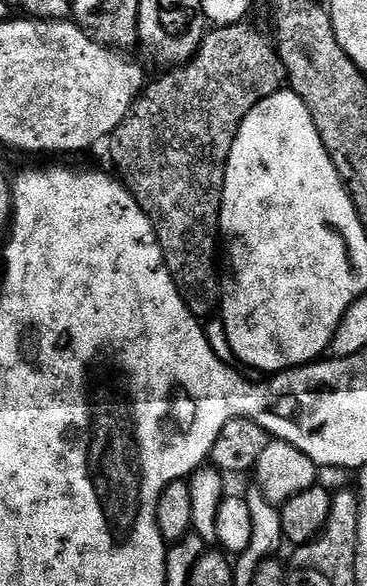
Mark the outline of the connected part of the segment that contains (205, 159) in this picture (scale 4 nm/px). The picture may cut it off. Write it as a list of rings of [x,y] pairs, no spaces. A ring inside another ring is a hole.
[[[240,23],[235,25],[227,25],[223,27],[213,27],[206,32],[201,39],[201,44],[197,46],[192,57],[188,58],[178,69],[173,69],[170,73],[162,75],[158,81],[150,80],[144,88],[132,109],[123,119],[122,123],[107,138],[107,146],[109,145],[109,157],[113,160],[112,168],[115,170],[116,176],[125,182],[128,189],[133,190],[133,196],[136,197],[138,203],[145,208],[145,212],[149,214],[149,218],[153,220],[153,224],[157,226],[157,237],[161,240],[161,246],[165,252],[165,264],[169,266],[169,272],[172,273],[177,288],[181,290],[181,297],[189,304],[189,310],[196,315],[198,319],[209,319],[214,316],[213,313],[222,308],[223,296],[221,297],[221,273],[217,270],[217,249],[222,248],[223,238],[221,235],[221,200],[223,199],[223,187],[225,186],[225,172],[227,171],[227,163],[231,155],[231,147],[235,143],[235,135],[239,131],[239,127],[243,123],[243,119],[247,119],[247,115],[251,111],[251,107],[255,107],[263,99],[267,99],[271,95],[280,93],[287,85],[287,70],[280,53],[272,36],[269,37],[261,29],[256,29],[250,23]]]

